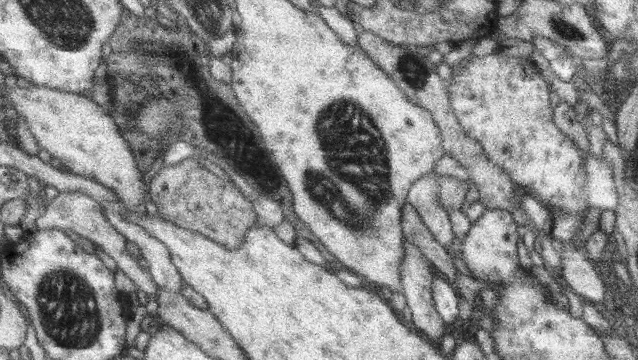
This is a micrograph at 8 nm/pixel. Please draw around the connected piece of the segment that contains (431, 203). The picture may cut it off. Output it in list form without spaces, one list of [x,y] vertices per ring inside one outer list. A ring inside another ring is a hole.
[[[434,174],[423,176],[409,188],[407,201],[421,216],[421,222],[429,229],[434,240],[444,248],[452,244],[455,235],[451,228],[449,214],[442,208],[438,200],[438,184],[434,180]]]

